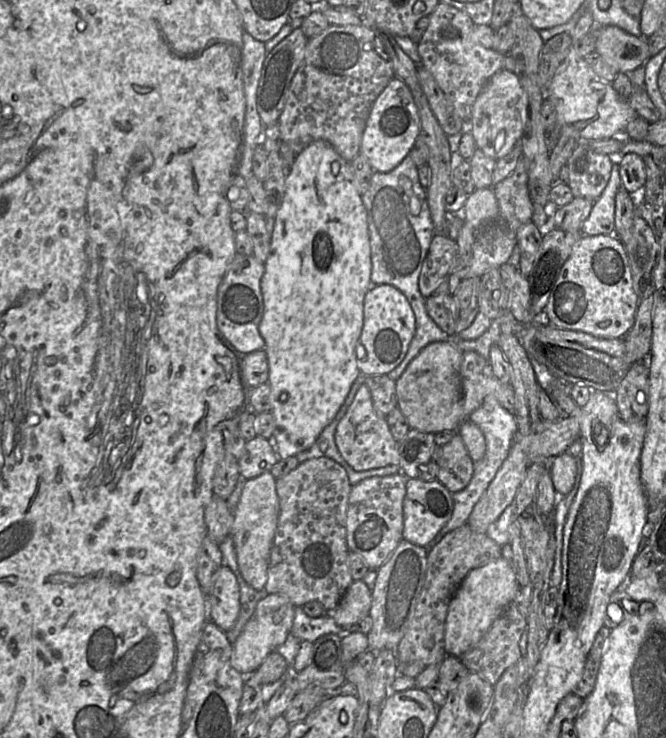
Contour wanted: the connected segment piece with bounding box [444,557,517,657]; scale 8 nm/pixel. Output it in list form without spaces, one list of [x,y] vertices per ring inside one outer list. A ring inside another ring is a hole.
[[[504,557],[472,569],[463,579],[449,603],[444,633],[446,655],[459,657],[471,649],[492,623],[513,603],[516,589],[517,578],[514,568]]]

